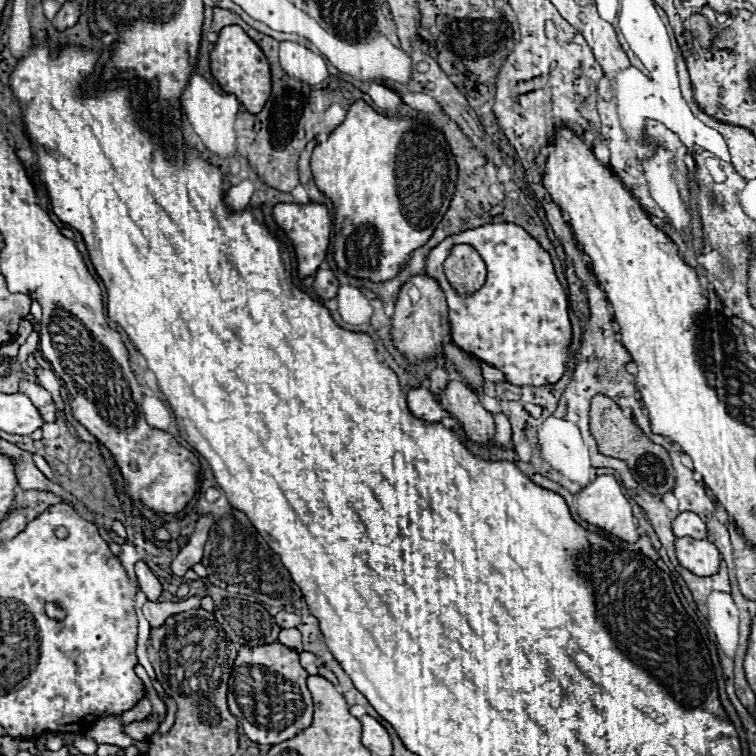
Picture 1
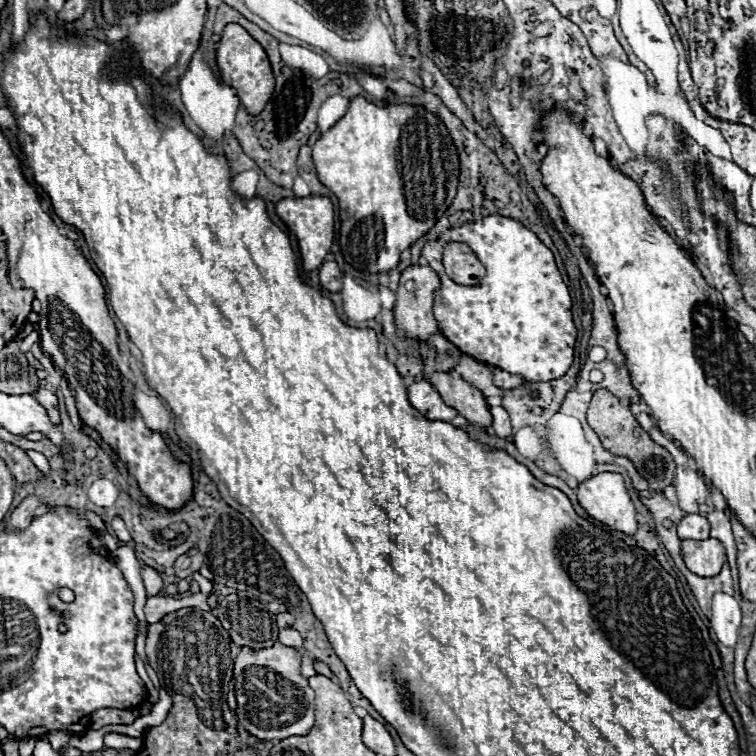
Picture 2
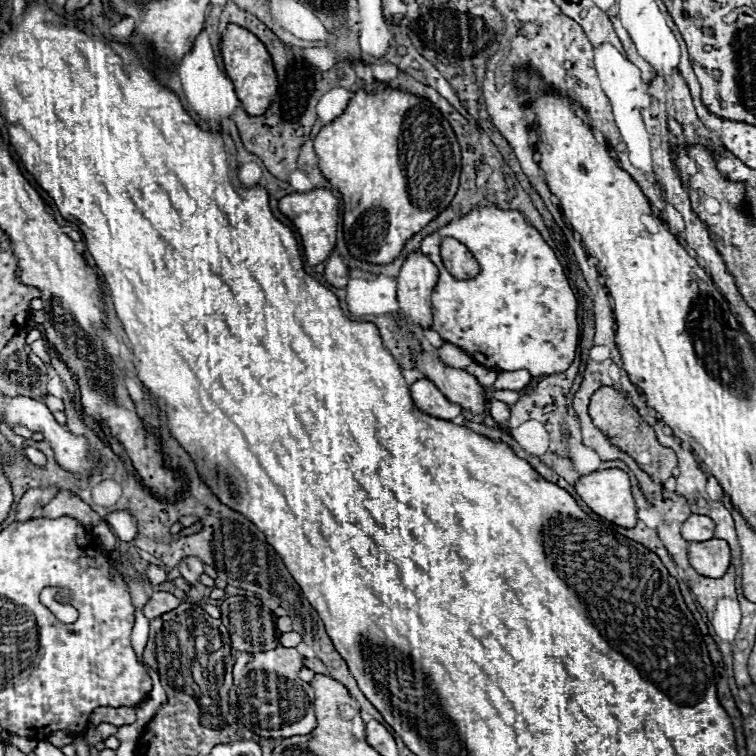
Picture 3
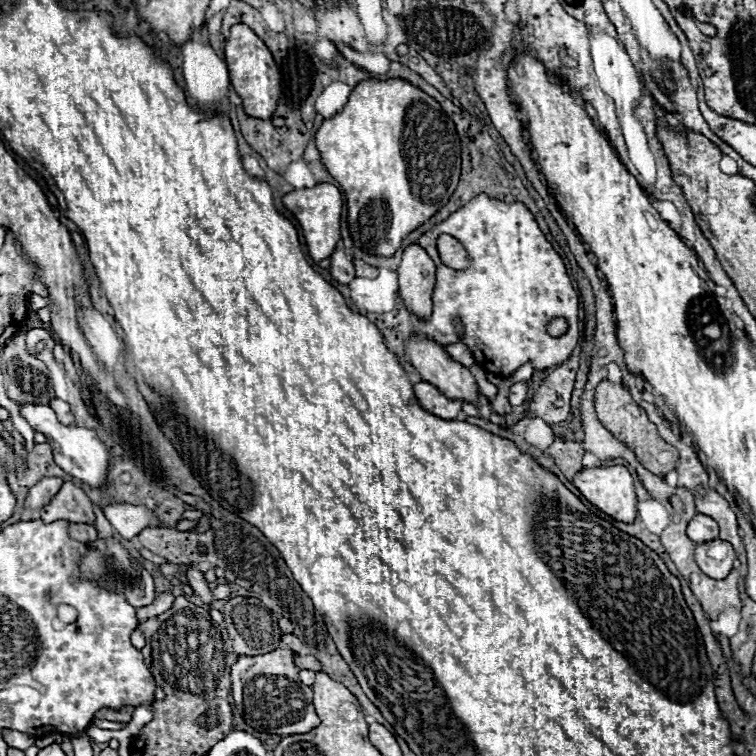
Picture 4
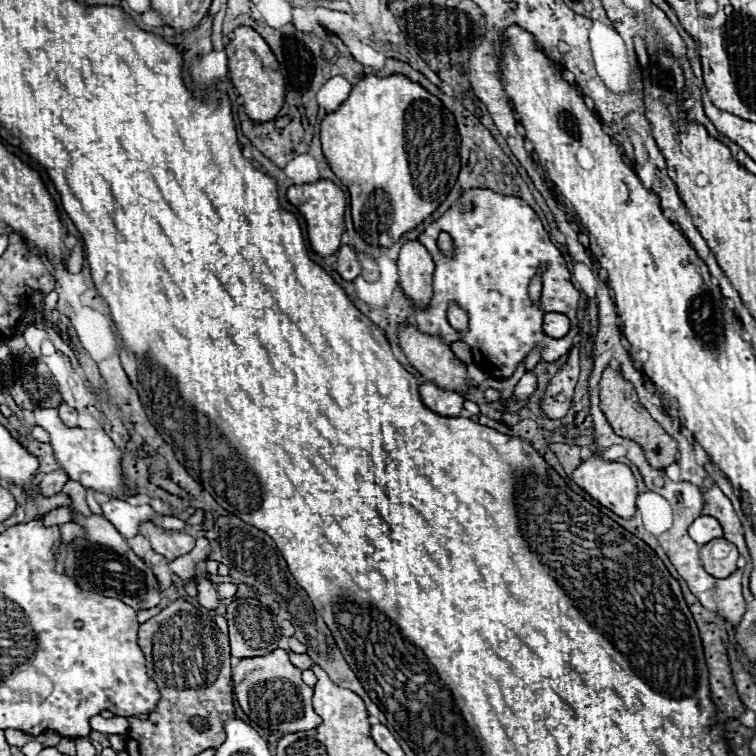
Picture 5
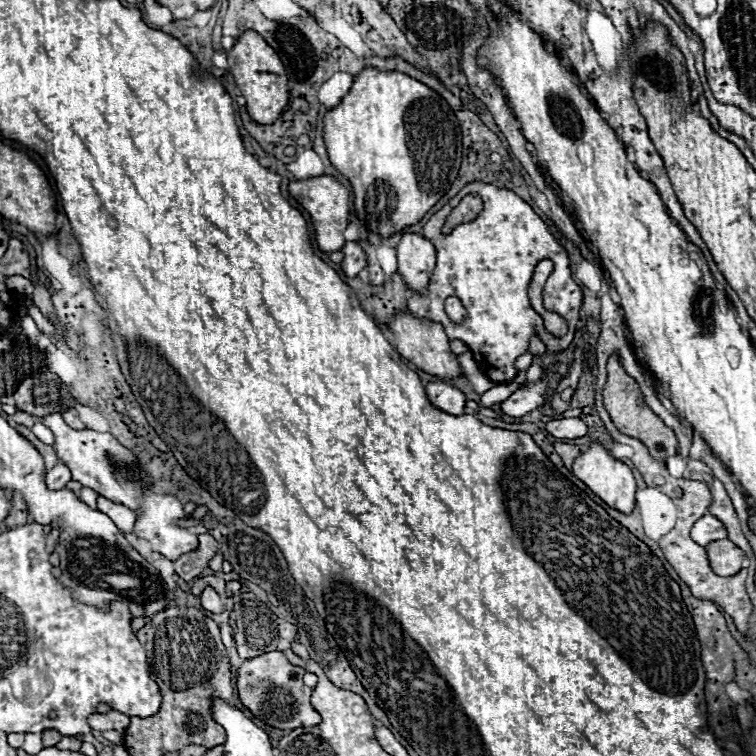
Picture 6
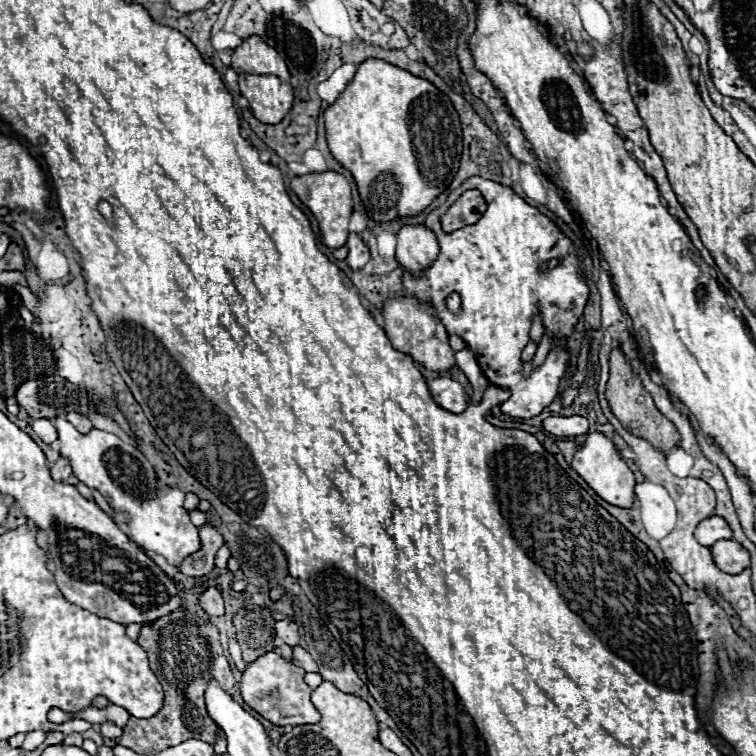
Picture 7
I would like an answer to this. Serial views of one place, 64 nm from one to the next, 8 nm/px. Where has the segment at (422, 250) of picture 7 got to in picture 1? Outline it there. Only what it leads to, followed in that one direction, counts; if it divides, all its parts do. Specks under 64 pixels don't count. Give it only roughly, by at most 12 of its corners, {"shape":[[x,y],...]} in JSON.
{"shape":[[428,274],[402,284],[392,340],[412,364],[450,342],[446,298]]}

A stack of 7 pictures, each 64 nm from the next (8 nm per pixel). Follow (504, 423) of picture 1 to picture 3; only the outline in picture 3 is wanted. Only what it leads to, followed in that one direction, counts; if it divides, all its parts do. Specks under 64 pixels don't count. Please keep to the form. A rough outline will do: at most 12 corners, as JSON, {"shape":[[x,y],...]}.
{"shape":[[500,400],[490,402],[490,414],[508,430],[510,408]]}

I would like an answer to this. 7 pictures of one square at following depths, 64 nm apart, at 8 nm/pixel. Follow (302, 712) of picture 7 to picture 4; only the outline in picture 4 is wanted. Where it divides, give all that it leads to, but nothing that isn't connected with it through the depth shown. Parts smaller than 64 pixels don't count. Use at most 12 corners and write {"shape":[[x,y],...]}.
{"shape":[[288,648],[240,656],[232,698],[266,734],[320,724]]}

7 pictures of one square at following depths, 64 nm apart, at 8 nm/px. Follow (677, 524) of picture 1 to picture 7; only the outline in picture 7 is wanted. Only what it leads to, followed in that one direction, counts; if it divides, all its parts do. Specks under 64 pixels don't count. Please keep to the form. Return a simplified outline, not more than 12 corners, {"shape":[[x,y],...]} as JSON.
{"shape":[[720,516],[700,522],[694,536],[714,546],[732,540],[732,528]]}

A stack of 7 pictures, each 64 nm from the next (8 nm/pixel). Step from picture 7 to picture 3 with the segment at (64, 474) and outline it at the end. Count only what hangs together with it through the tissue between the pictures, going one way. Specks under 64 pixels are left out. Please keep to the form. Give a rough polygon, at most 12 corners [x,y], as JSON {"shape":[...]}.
{"shape":[[58,486],[30,488],[18,504],[16,520],[30,520],[36,508],[46,506]]}

